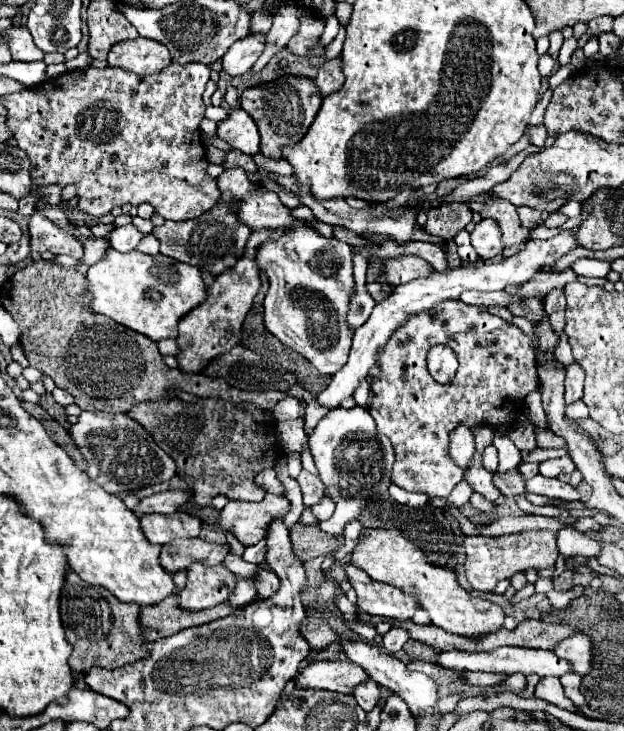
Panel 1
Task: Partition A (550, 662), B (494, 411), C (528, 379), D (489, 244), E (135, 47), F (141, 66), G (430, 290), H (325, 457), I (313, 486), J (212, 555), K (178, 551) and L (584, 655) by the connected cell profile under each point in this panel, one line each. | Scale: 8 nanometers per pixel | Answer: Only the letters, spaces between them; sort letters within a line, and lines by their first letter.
A
B C
D
E F
G
H
I
J K
L

